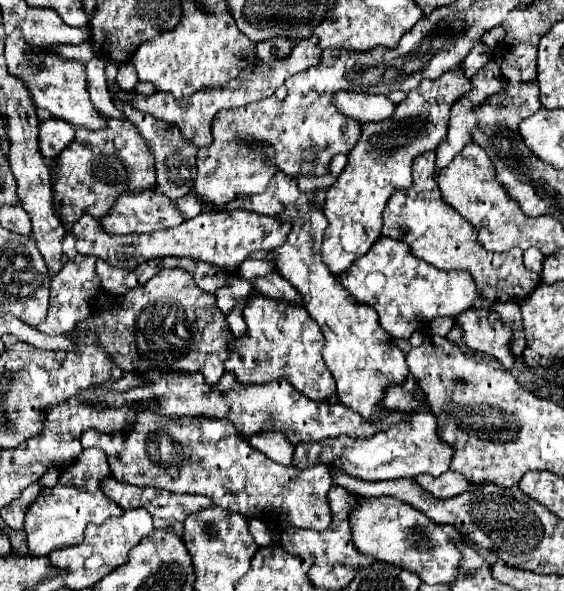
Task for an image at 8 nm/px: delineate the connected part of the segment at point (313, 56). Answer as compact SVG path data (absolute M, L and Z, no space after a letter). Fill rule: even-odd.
M311 36L307 40L301 40L299 44L295 44L295 48L291 50L291 54L285 60L273 60L273 62L255 62L251 66L247 66L243 70L243 74L239 74L231 86L221 86L221 88L205 88L195 92L193 96L177 99L173 94L166 92L157 92L151 96L143 96L143 94L135 94L135 92L123 92L123 96L131 96L131 106L141 108L143 112L151 114L151 116L159 116L161 120L167 120L171 124L175 124L183 136L187 140L191 140L197 148L201 146L209 146L213 142L211 136L211 122L215 118L215 114L219 110L229 110L229 108L237 108L237 106L245 106L249 102L261 100L263 96L273 96L275 90L279 86L283 86L287 76L293 76L297 72L303 72L311 66L317 66L321 58L321 48L317 44L317 36Z

